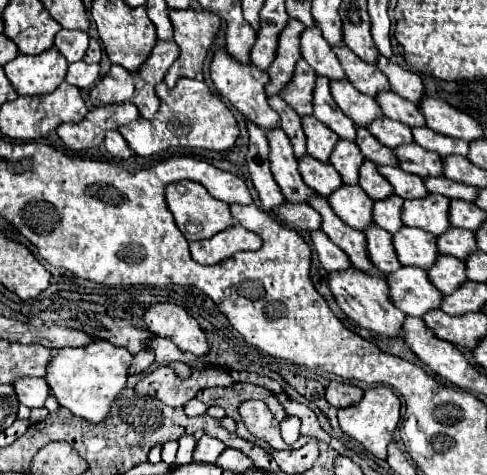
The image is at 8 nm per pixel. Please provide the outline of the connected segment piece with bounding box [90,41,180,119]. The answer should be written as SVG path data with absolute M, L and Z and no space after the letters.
M158 41L156 47L150 53L150 59L146 59L142 63L140 71L128 73L124 67L114 65L110 69L110 73L106 77L102 77L96 83L96 87L92 89L92 93L90 93L92 103L96 107L100 107L100 105L114 105L114 103L134 103L144 119L152 119L156 115L158 107L160 107L160 99L156 97L154 87L156 87L156 83L160 83L164 79L168 67L178 59L178 55L180 55L180 49L178 49L178 45L174 41Z

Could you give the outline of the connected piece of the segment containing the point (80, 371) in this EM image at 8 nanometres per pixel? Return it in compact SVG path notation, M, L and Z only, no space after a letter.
M98 339L86 347L56 351L50 361L46 381L50 385L52 395L56 395L62 407L70 409L74 415L90 423L102 423L110 415L112 403L118 393L126 387L128 369L132 361L134 357L124 347L116 347L108 341Z

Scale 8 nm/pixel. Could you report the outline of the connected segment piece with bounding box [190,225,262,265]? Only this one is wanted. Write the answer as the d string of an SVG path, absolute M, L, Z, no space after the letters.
M234 225L210 239L190 243L190 253L192 259L202 265L216 265L224 259L230 259L234 253L254 251L258 247L262 247L262 239L256 233Z

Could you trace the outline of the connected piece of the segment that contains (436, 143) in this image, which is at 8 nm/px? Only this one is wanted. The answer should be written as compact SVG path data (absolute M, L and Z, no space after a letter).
M416 127L416 129L412 129L412 133L414 133L414 141L420 147L424 147L428 151L434 151L434 153L438 153L442 157L448 157L448 155L462 155L462 157L466 157L466 153L470 149L466 141L434 133L428 127Z

